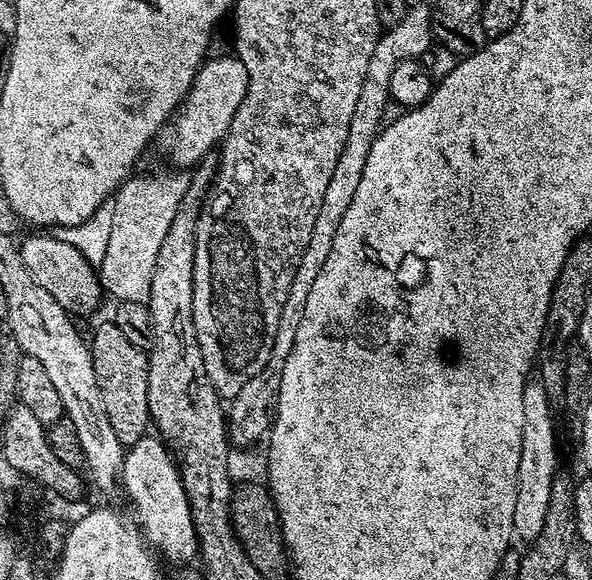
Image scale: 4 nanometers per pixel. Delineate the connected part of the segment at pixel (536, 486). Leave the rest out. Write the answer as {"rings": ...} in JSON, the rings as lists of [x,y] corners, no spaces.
{"rings":[[[531,378],[526,382],[524,390],[524,438],[520,448],[520,470],[518,471],[518,493],[516,494],[516,514],[514,527],[517,535],[523,536],[526,542],[533,542],[544,529],[548,513],[549,498],[552,495],[554,476],[560,471],[558,465],[558,444],[554,438],[554,418],[550,414],[551,401],[537,379]]]}

